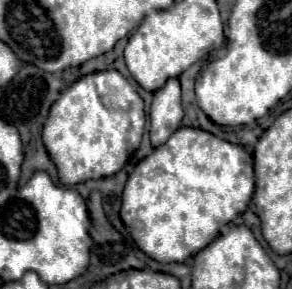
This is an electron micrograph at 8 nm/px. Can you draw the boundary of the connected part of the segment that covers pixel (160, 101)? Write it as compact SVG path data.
M169 79L159 91L155 91L149 109L149 119L151 119L149 137L153 147L163 145L181 127L183 107L179 79Z

